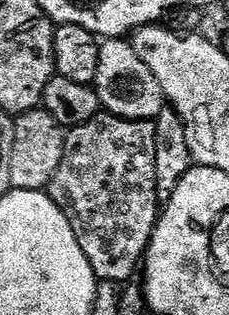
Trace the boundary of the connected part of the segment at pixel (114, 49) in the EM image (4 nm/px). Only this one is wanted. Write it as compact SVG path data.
M111 38L101 42L95 89L102 107L108 113L127 120L155 120L167 106L163 88L159 88L159 80L155 80L155 72L151 72L151 68L139 60L139 52L135 52L132 41L125 38Z

